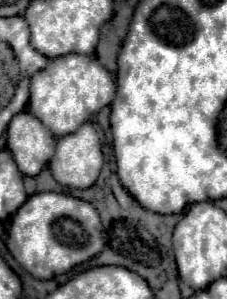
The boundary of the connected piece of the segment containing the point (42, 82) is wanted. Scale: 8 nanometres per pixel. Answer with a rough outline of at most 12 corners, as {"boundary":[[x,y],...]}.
{"boundary":[[66,54],[30,80],[28,110],[54,136],[112,102],[94,58]]}

